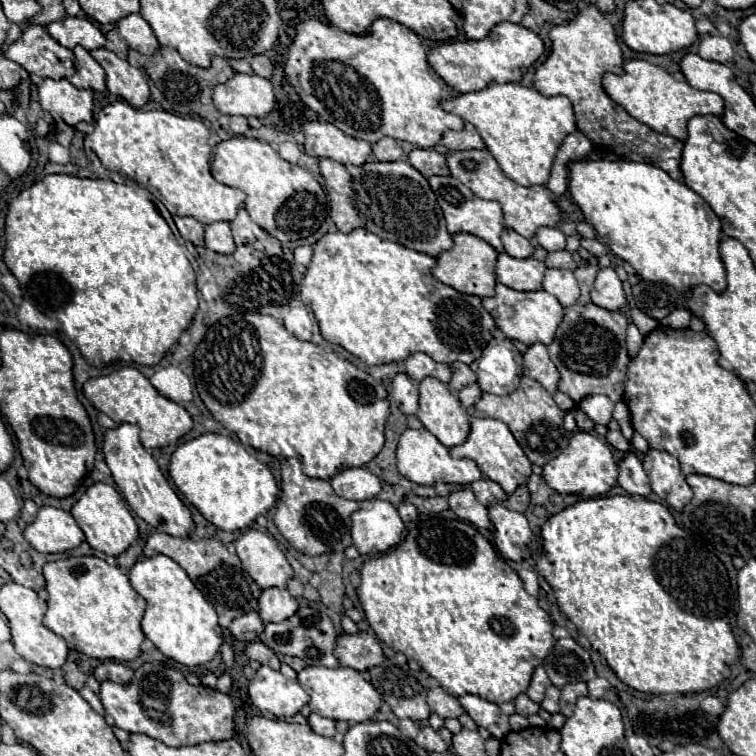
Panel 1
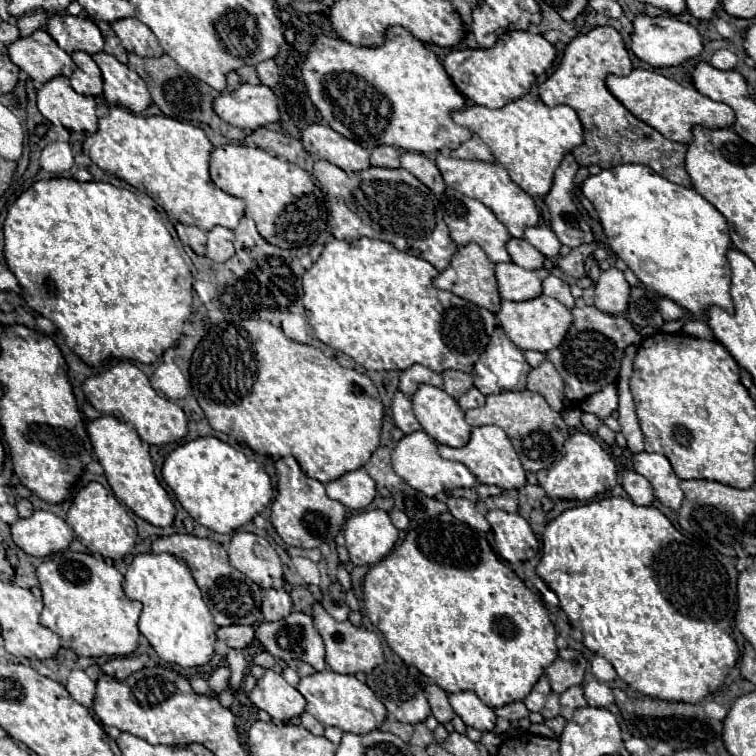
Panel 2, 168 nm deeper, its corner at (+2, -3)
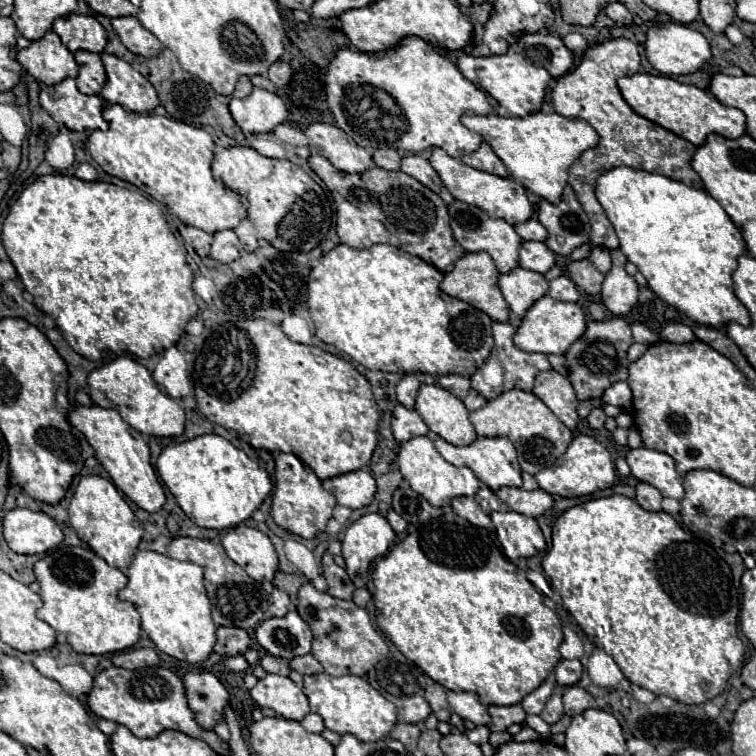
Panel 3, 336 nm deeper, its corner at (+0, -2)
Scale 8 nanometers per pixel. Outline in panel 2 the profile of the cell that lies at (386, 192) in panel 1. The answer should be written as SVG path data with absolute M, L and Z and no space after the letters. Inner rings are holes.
M317 160L313 176L319 180L321 190L329 196L331 232L337 240L355 242L361 236L385 240L401 252L427 260L439 272L449 266L453 254L457 252L457 244L451 240L445 222L437 222L433 192L407 170L371 166L359 174L357 182L327 160ZM357 194L361 194L361 198L357 198Z

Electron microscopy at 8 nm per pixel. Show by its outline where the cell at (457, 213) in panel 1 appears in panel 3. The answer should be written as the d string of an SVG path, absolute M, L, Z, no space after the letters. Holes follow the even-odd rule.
M457 199L449 205L449 215L451 215L453 235L461 243L461 247L465 247L465 251L487 251L495 261L499 273L509 273L511 269L517 267L517 251L523 239L515 233L515 229L505 219L493 219L483 209Z

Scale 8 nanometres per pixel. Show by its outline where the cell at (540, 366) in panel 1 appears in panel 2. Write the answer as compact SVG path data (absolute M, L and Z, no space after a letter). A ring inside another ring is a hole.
M545 360L543 364L539 364L537 368L533 368L529 372L527 390L541 394L555 412L561 412L565 408L565 404L563 404L563 400L565 400L563 378L559 376L559 372L555 370L555 366L549 360Z

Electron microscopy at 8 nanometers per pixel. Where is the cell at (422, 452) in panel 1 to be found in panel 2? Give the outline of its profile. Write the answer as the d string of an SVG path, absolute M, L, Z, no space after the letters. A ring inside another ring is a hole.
M423 430L411 432L399 440L395 450L391 452L393 460L393 470L415 490L427 494L429 498L437 498L441 494L447 494L449 490L455 488L471 488L477 484L477 478L469 472L469 468L461 462L451 462L439 456L437 452L437 442L427 436Z

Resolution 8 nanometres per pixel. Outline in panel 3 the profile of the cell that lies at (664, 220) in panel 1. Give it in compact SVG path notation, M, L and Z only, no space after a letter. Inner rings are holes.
M615 167L597 179L595 195L605 209L609 221L619 237L623 255L643 273L649 287L671 307L685 313L689 319L709 327L723 327L731 321L749 325L749 311L733 293L733 271L737 269L737 257L743 255L745 241L741 231L733 225L723 207L703 189L689 187L681 181L649 173L633 167Z

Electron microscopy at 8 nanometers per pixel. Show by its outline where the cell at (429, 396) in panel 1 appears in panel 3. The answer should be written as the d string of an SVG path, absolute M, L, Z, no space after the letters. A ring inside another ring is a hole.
M423 385L415 409L425 425L451 445L469 445L477 439L463 401L439 385Z

